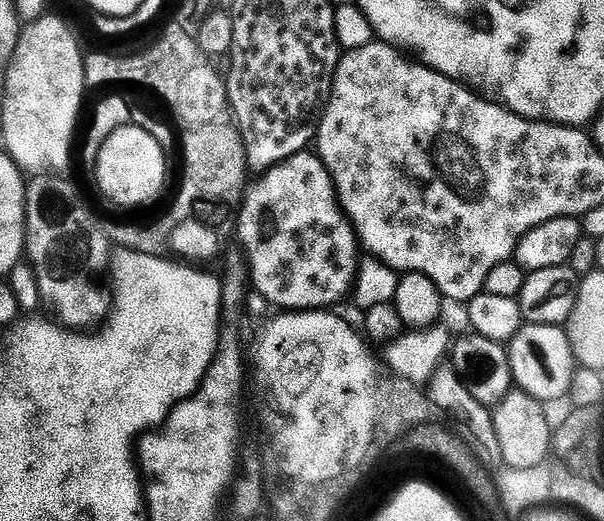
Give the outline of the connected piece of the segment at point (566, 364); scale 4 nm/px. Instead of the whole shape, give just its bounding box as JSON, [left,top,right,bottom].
[507,323,578,402]

